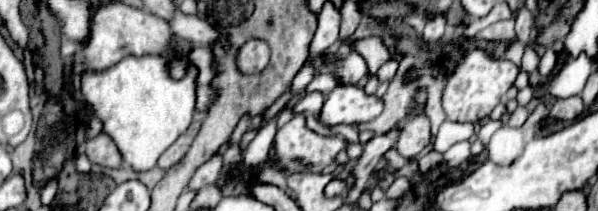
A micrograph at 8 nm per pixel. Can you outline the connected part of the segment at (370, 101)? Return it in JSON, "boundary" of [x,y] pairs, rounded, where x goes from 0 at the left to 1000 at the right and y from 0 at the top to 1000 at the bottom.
{"boundary":[[[565,398],[545,445],[535,521],[538,588],[605,588],[629,559],[642,493],[632,455],[612,455],[605,417],[585,398]]]}

